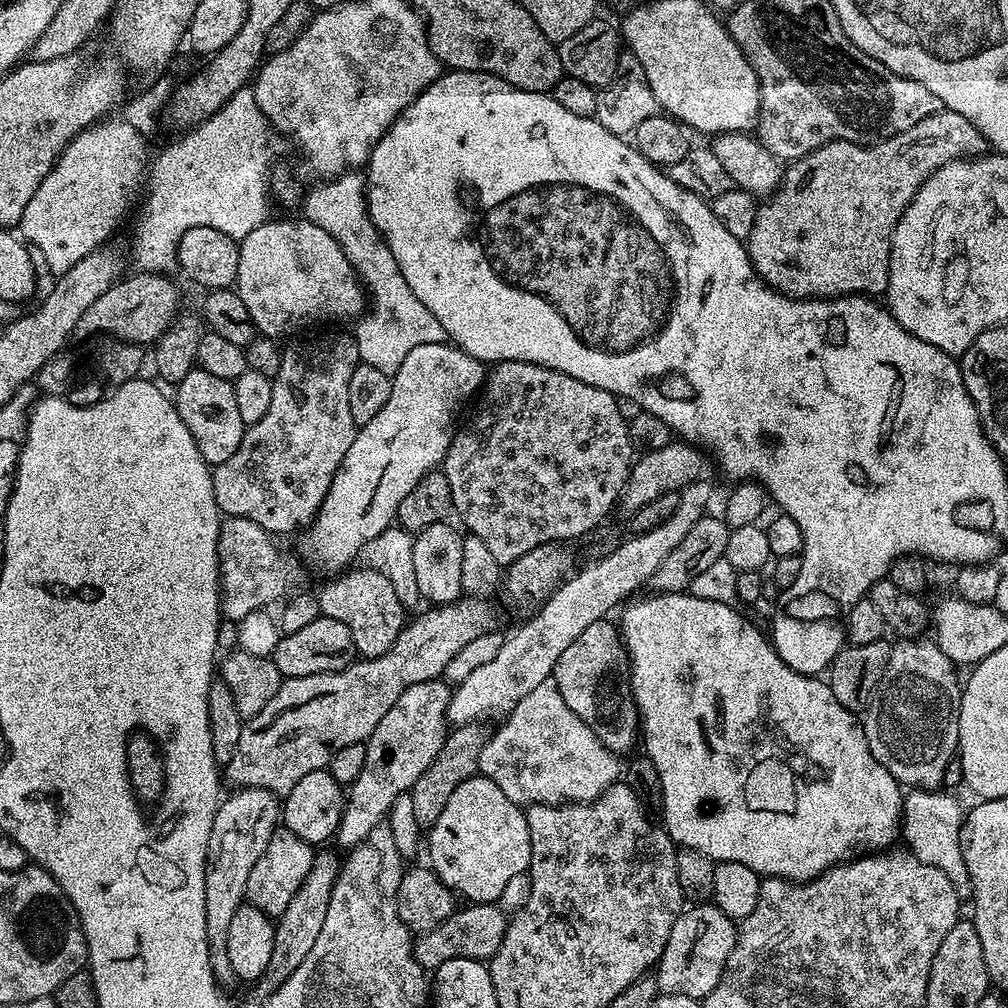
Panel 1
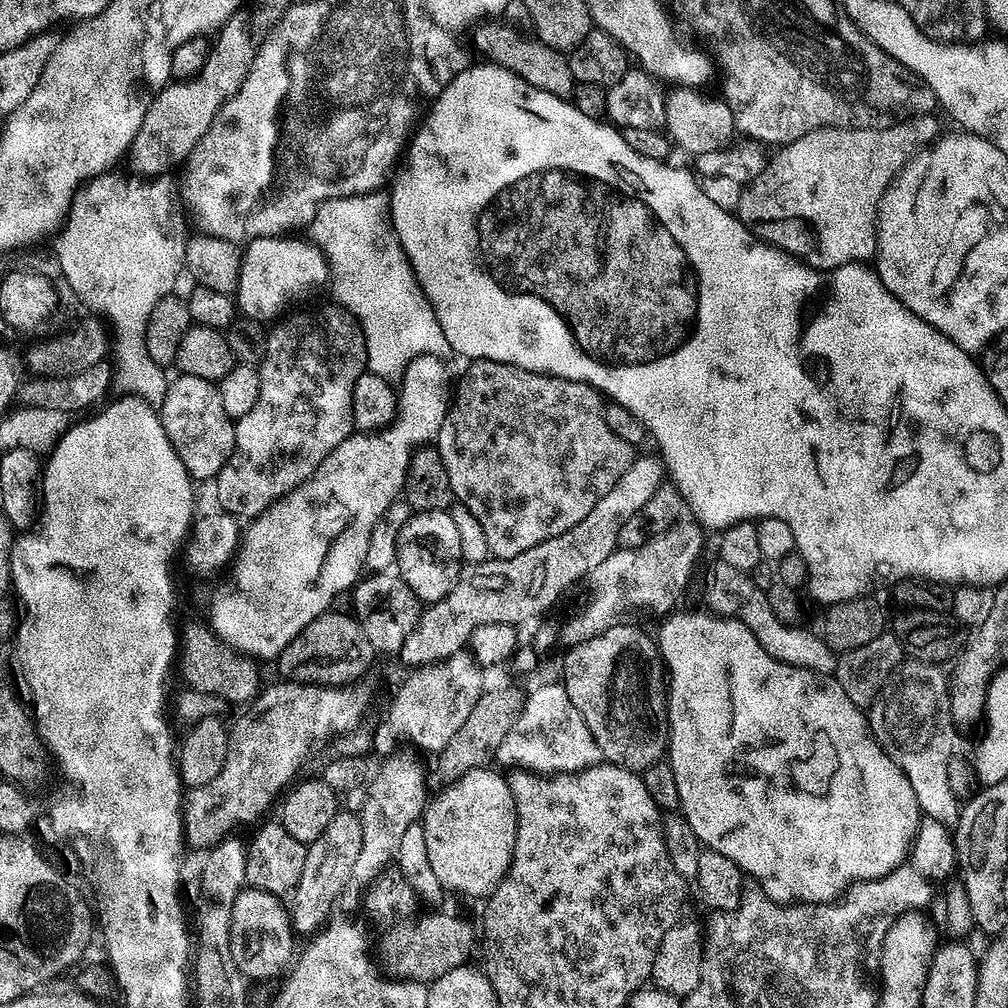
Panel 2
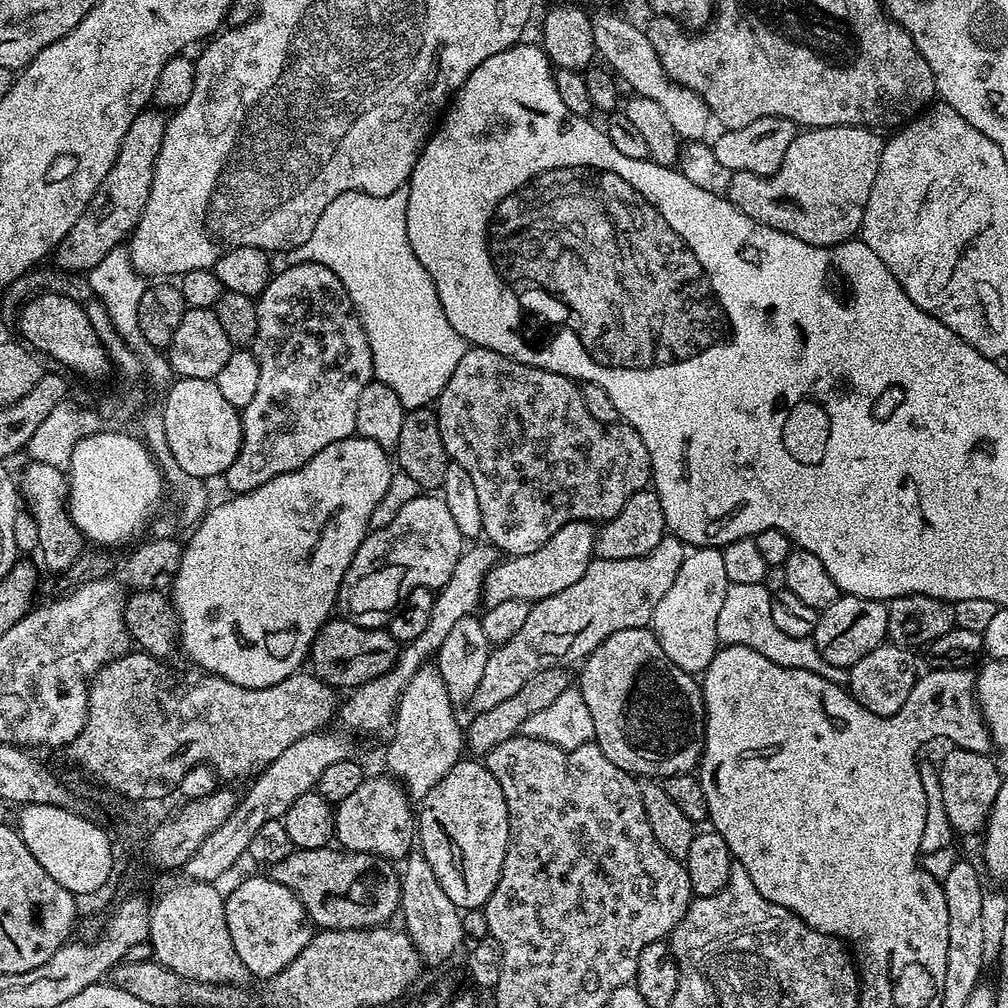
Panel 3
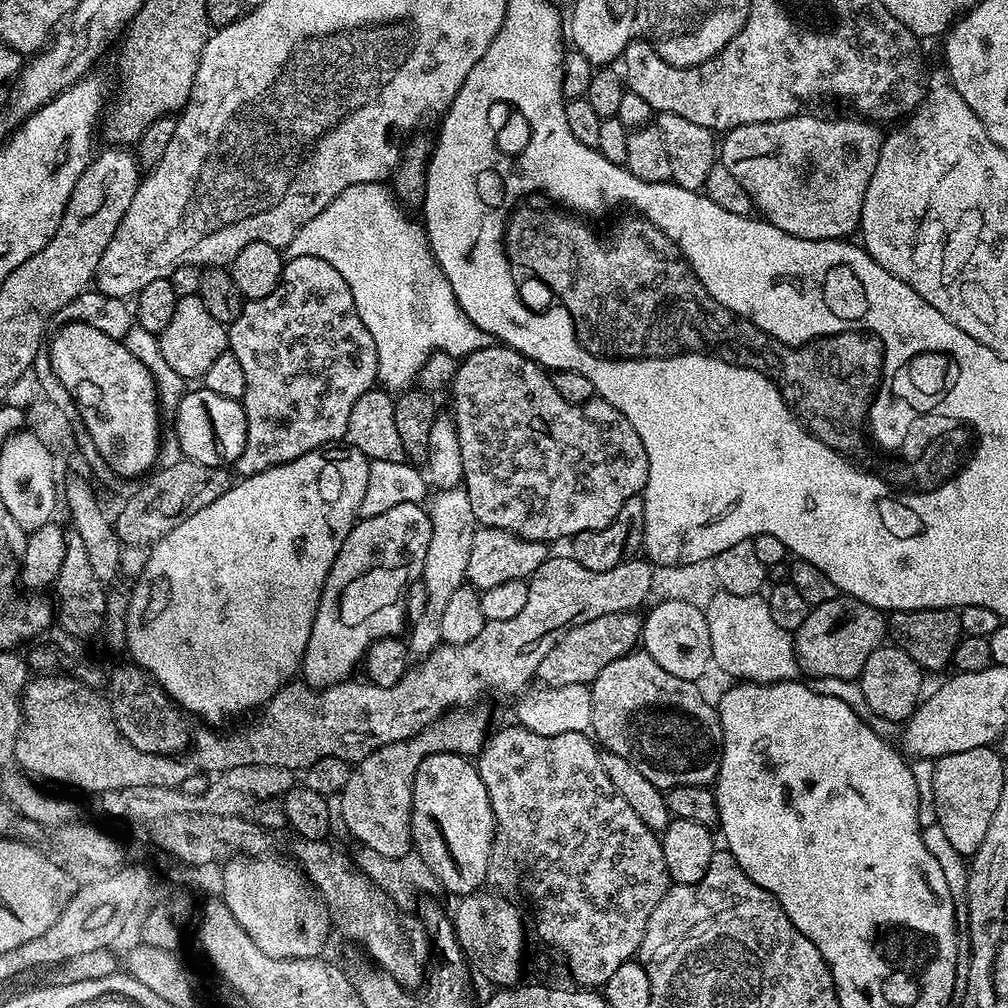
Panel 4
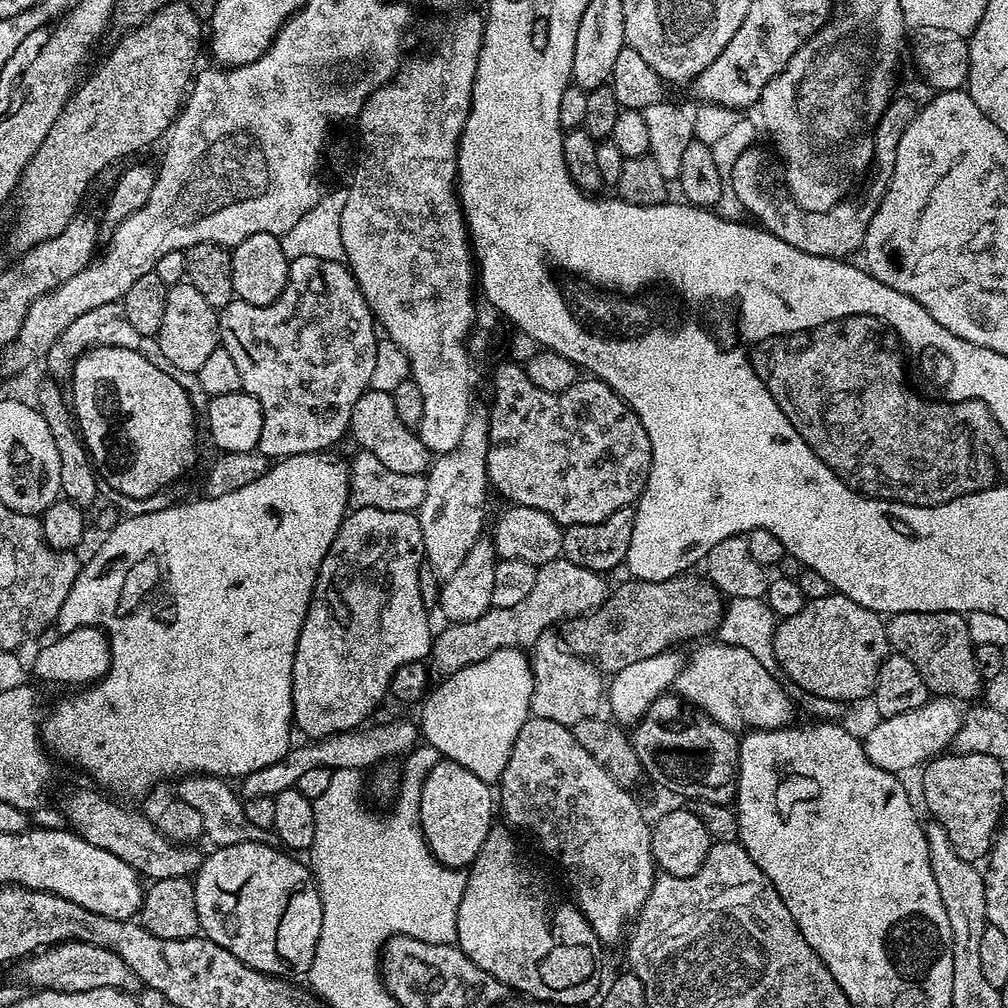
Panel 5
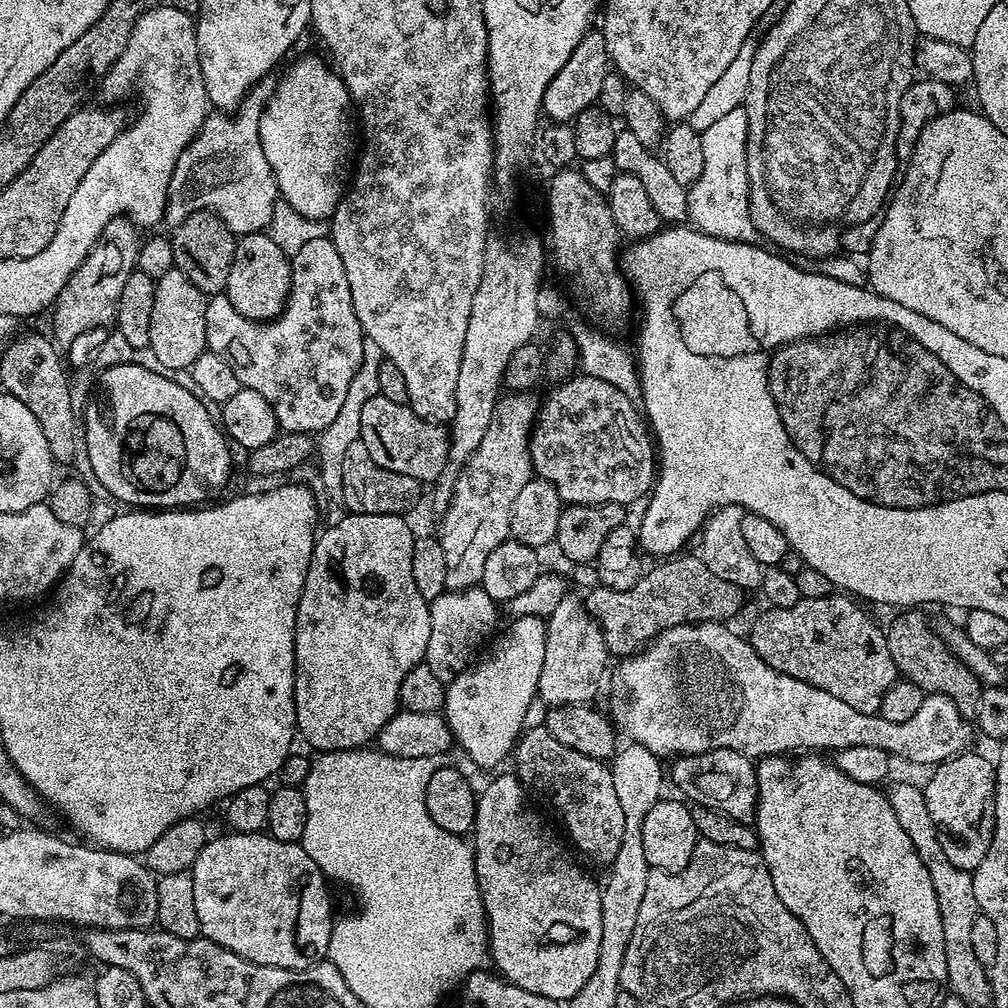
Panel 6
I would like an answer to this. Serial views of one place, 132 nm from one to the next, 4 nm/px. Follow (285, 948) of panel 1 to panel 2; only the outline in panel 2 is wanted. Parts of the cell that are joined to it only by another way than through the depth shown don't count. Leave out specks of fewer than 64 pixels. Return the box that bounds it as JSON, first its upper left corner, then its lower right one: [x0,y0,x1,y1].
[290,811,362,934]

